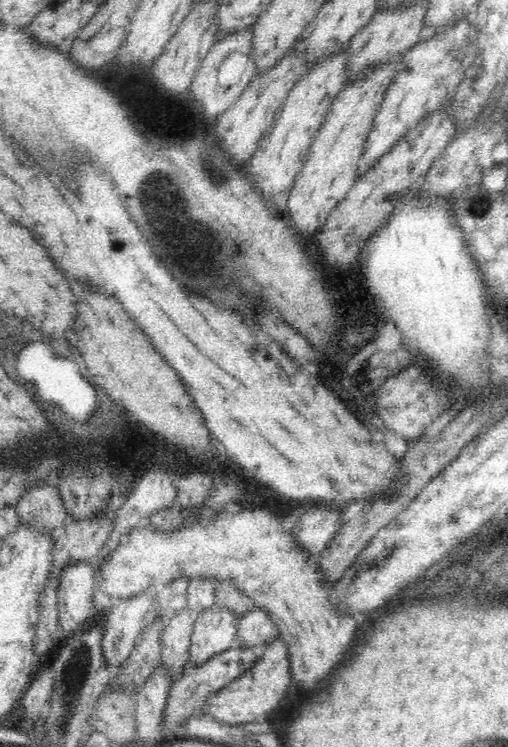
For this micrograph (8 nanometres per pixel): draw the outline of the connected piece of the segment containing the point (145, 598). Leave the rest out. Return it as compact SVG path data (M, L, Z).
M144 592L128 598L112 598L102 637L103 656L111 670L122 666L133 652L143 620L154 608L151 594Z

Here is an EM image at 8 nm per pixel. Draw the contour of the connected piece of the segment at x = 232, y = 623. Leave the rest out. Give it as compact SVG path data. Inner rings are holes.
M219 602L195 615L189 662L201 666L210 657L228 651L237 638L237 622L235 614Z

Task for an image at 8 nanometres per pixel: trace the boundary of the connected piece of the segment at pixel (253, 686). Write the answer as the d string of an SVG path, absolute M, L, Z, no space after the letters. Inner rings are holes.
M278 636L276 640L266 646L266 649L260 652L261 655L254 668L224 686L220 691L208 696L205 716L224 724L257 728L267 716L275 713L282 714L282 710L294 701L289 647Z

